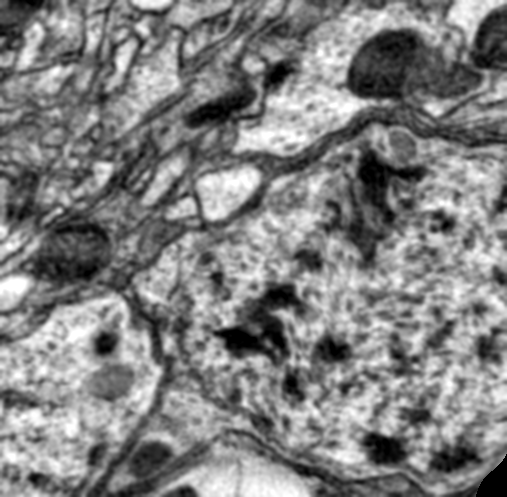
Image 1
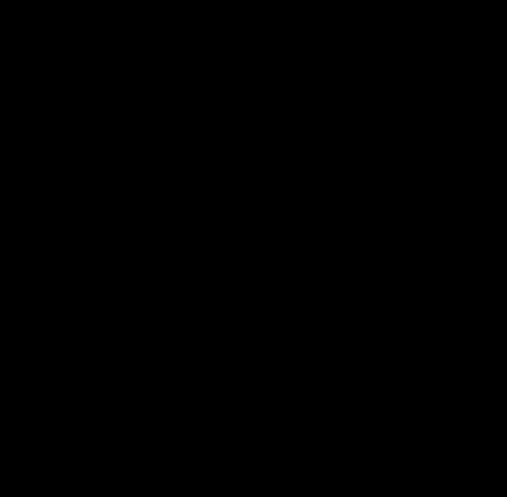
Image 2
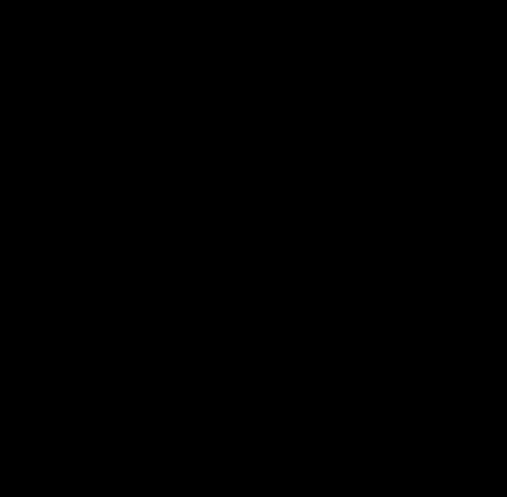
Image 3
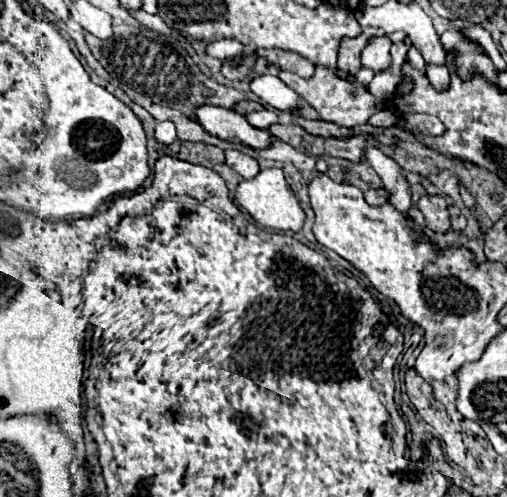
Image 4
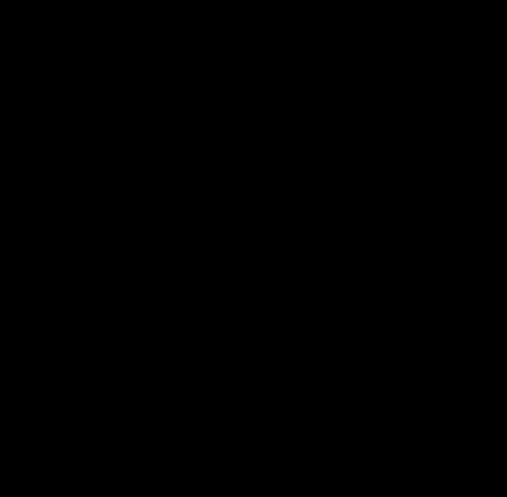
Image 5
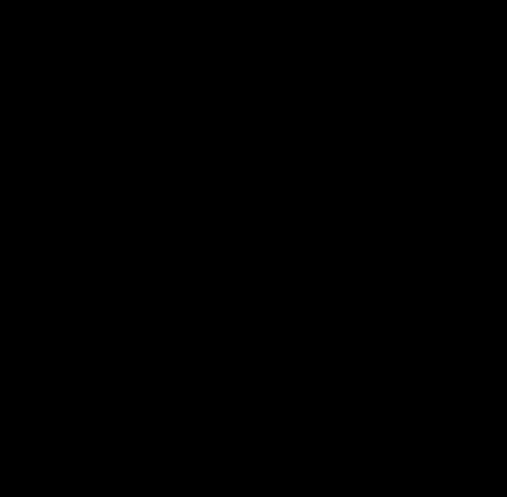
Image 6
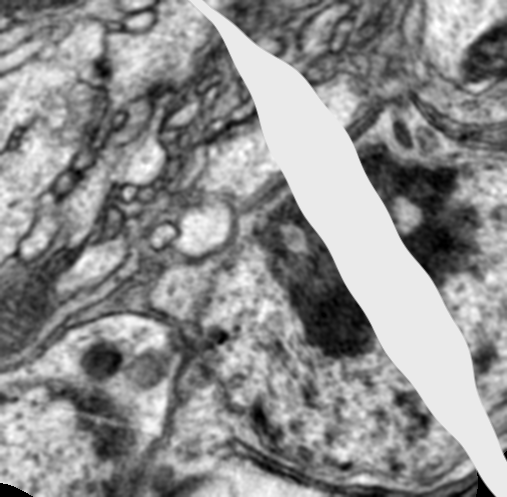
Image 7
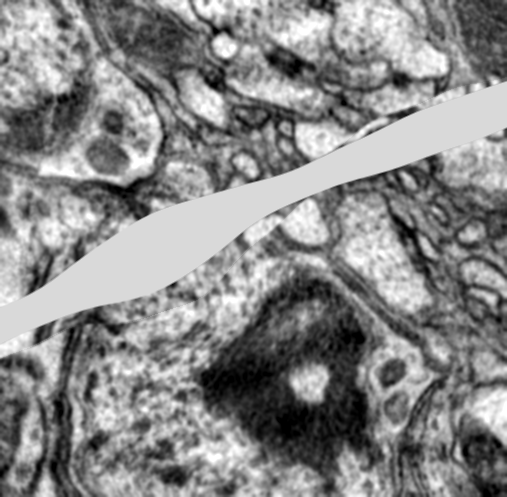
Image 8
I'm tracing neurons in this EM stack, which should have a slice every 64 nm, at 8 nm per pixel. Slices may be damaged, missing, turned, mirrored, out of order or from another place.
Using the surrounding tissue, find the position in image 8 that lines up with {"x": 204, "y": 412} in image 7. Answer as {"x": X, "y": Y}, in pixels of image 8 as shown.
{"x": 69, "y": 216}

